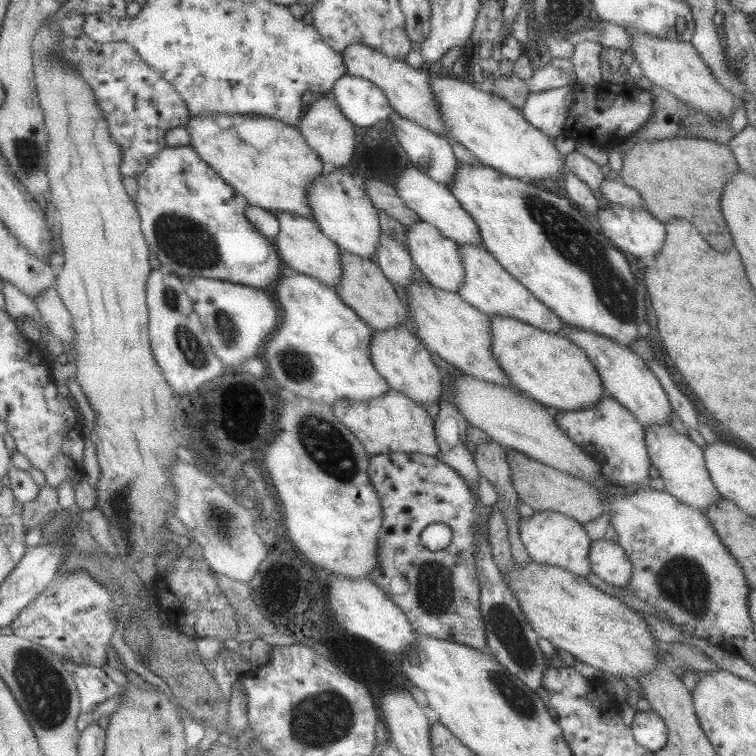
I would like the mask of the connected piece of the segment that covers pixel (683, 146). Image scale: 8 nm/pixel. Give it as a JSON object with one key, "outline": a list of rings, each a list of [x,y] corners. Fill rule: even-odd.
{"outline":[[[670,138],[658,141],[639,141],[628,154],[623,157],[622,175],[618,180],[636,189],[644,203],[645,209],[663,223],[672,218],[688,220],[698,227],[709,246],[719,252],[727,252],[734,246],[733,238],[724,220],[720,208],[720,196],[726,184],[739,172],[736,157],[728,145],[718,144],[710,140],[696,138]]]}

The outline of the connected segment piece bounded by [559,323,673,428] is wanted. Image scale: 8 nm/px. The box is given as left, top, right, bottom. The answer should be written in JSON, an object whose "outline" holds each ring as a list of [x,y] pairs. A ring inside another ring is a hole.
{"outline":[[[565,323],[562,324],[559,333],[572,339],[574,344],[588,355],[592,364],[596,365],[596,369],[598,369],[598,375],[602,379],[602,386],[604,386],[607,395],[623,404],[636,416],[640,424],[643,424],[645,428],[671,424],[670,414],[673,410],[668,394],[662,388],[656,374],[630,347],[624,346],[612,338],[606,338],[606,336],[600,336],[600,334],[594,334],[588,330],[580,330],[576,326]]]}

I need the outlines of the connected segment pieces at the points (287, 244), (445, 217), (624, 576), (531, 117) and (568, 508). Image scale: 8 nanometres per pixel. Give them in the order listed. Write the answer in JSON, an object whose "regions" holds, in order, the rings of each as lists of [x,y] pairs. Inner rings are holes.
{"regions":[[[[278,210],[276,213],[283,224],[282,233],[275,238],[276,244],[288,268],[292,266],[298,272],[315,276],[332,287],[340,286],[344,278],[344,263],[342,263],[344,251],[338,242],[326,235],[314,218],[306,218],[286,210]]],[[[412,166],[406,168],[398,178],[396,188],[400,196],[406,200],[424,221],[432,223],[443,233],[444,236],[455,240],[459,245],[482,245],[483,236],[480,234],[479,225],[476,224],[474,217],[463,207],[455,193],[446,185],[432,180],[426,172],[420,168]]],[[[606,538],[592,541],[588,557],[592,563],[592,572],[604,582],[619,588],[626,588],[630,583],[634,567],[619,544]]],[[[572,85],[531,92],[521,109],[524,119],[550,138],[563,134],[569,110],[574,102]]],[[[506,450],[506,457],[512,469],[512,485],[522,502],[530,506],[534,511],[552,510],[562,512],[570,518],[574,518],[583,525],[603,514],[600,491],[592,487],[590,483],[578,479],[566,472],[542,464],[524,453],[516,450]]]]}

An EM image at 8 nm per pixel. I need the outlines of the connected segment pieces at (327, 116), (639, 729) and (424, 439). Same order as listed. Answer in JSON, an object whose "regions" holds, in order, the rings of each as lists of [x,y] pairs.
{"regions":[[[[332,96],[317,99],[303,118],[301,128],[308,143],[323,157],[326,162],[334,164],[335,169],[344,170],[356,154],[358,148],[357,125],[349,120],[343,110],[336,104],[337,99]]],[[[652,708],[649,711],[637,711],[634,715],[631,732],[640,746],[654,753],[664,748],[668,742],[667,725],[663,722],[663,718]]],[[[395,388],[384,397],[374,401],[340,400],[334,404],[335,412],[352,432],[362,440],[372,455],[391,452],[422,452],[437,457],[440,454],[435,422],[425,405]]]]}

